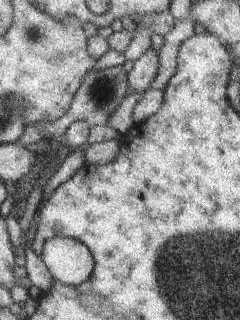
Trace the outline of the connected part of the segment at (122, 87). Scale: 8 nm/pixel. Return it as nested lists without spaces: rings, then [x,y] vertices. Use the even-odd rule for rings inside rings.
[[[113,66],[107,69],[92,68],[91,70],[87,70],[86,75],[84,75],[78,91],[74,93],[74,99],[70,102],[70,109],[68,109],[66,115],[56,119],[56,121],[40,121],[36,125],[25,127],[22,137],[17,142],[20,147],[28,149],[30,145],[34,145],[42,139],[48,141],[52,137],[62,137],[76,121],[84,121],[90,128],[94,125],[106,125],[108,123],[108,119],[114,115],[114,111],[120,107],[120,103],[128,95],[127,72],[122,66]]]

